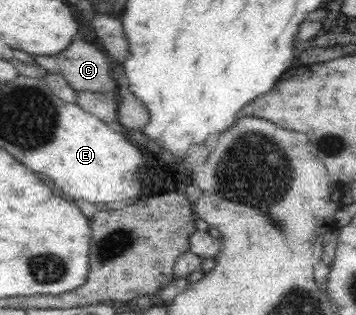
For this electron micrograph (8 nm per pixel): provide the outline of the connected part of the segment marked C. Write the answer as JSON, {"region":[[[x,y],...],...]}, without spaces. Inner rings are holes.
{"region":[[[88,42],[73,44],[54,57],[33,57],[48,73],[62,75],[77,92],[114,95],[118,88],[112,77],[112,61]]]}

